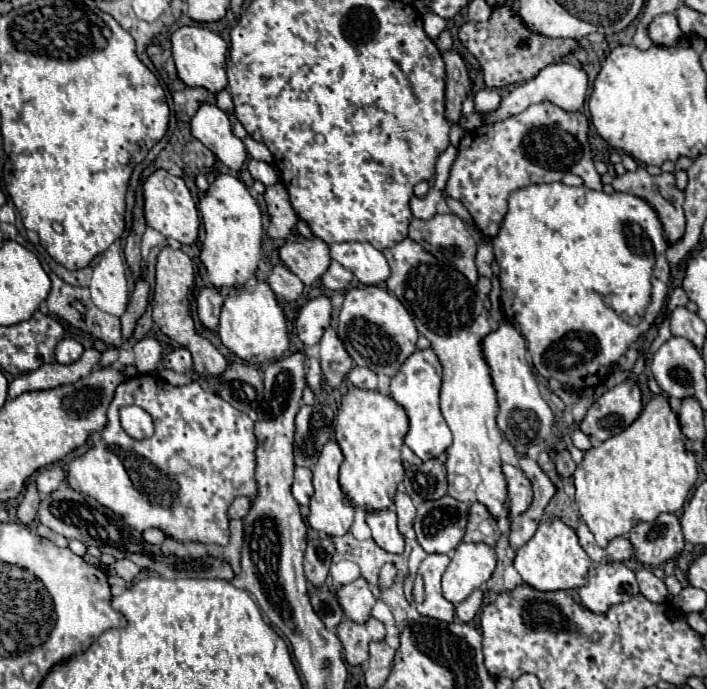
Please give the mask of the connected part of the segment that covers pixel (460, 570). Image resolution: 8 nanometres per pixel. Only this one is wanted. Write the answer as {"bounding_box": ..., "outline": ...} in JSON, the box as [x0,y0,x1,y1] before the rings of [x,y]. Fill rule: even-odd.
{"bounding_box":[443,542,495,604],"outline":[[[461,542],[453,552],[447,572],[443,574],[443,596],[453,604],[467,600],[473,590],[489,580],[493,570],[495,550],[491,546],[483,542]]]}

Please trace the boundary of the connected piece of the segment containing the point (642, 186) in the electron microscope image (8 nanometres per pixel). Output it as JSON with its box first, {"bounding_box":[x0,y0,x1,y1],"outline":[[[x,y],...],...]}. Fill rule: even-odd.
{"bounding_box":[613,166,685,244],"outline":[[[639,166],[635,172],[625,172],[613,180],[615,192],[625,192],[631,196],[643,198],[651,204],[663,224],[665,238],[669,244],[675,244],[685,232],[683,216],[683,192],[675,188],[675,176],[663,172],[661,176],[647,174],[645,166]]]}

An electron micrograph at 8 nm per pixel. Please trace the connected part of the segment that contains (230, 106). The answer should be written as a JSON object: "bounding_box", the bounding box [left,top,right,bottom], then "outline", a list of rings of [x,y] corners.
{"bounding_box":[216,90,234,114],"outline":[[[222,90],[217,94],[216,105],[228,114],[234,114],[234,104],[227,90]]]}

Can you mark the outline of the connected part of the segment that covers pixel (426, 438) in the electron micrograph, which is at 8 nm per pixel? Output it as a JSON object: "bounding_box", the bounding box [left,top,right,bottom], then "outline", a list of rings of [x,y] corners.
{"bounding_box":[389,348,451,462],"outline":[[[431,348],[425,350],[415,350],[399,368],[399,372],[391,378],[391,386],[389,386],[389,396],[405,408],[405,414],[409,418],[409,432],[405,436],[405,444],[425,462],[431,458],[439,458],[439,454],[443,454],[451,442],[451,430],[445,422],[445,418],[441,416],[439,410],[439,388],[441,388],[441,364],[437,354]]]}

